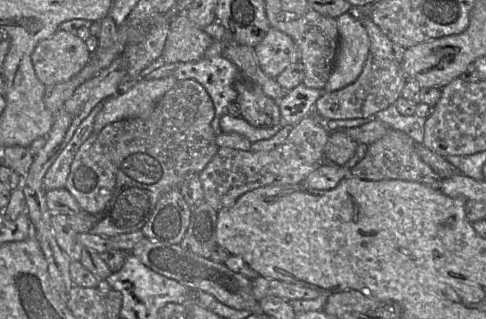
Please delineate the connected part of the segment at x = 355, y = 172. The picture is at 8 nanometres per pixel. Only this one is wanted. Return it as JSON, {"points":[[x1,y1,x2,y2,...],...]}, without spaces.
{"points":[[390,128,382,138,368,146,364,158,350,168,350,174,363,180,405,180,439,189,443,178,420,158,416,146,417,143,405,132]]}

